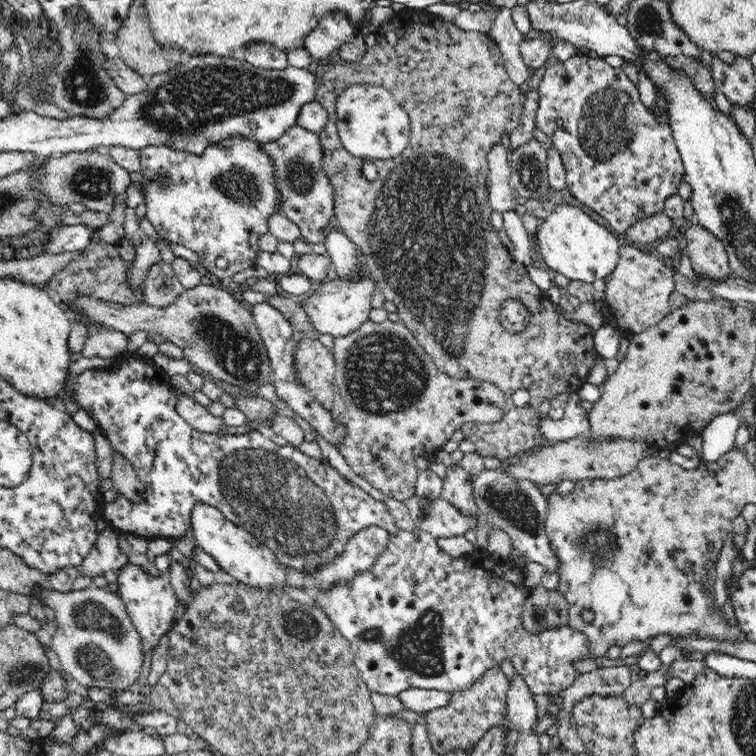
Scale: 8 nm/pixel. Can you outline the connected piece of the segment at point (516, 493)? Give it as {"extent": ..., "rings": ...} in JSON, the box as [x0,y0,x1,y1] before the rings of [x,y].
{"extent":[473,467,558,572],"rings":[[[502,467],[482,470],[480,474],[473,476],[474,501],[478,505],[478,513],[486,517],[490,526],[498,526],[500,530],[508,533],[512,541],[510,562],[514,569],[522,572],[522,568],[516,566],[514,556],[524,556],[527,563],[537,562],[545,566],[546,571],[558,572],[558,557],[550,547],[550,541],[544,532],[546,521],[547,499],[540,493],[540,489],[533,482],[516,480]]]}

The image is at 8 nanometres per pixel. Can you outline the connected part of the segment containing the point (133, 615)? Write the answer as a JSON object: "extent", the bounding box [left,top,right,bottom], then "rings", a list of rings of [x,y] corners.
{"extent":[116,565,178,654],"rings":[[[124,565],[118,569],[117,578],[118,590],[116,591],[122,601],[126,603],[126,611],[130,615],[131,622],[135,630],[142,638],[143,654],[149,650],[155,649],[162,636],[170,632],[170,627],[174,624],[174,614],[178,606],[178,597],[170,584],[170,577],[164,578],[146,574],[142,567],[138,565]]]}

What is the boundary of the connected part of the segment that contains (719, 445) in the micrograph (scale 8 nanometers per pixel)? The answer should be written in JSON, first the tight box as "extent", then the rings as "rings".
{"extent":[700,411,741,462],"rings":[[[734,411],[712,418],[712,422],[700,432],[704,461],[716,462],[723,454],[735,447],[734,439],[741,421],[740,415]]]}

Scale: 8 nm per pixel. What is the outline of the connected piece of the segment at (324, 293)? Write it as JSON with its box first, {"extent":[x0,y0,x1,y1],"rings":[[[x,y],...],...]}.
{"extent":[302,261,377,338],"rings":[[[364,261],[360,262],[362,277],[360,279],[340,279],[322,282],[322,287],[314,292],[312,296],[304,298],[302,305],[306,314],[311,318],[312,326],[319,334],[330,334],[334,338],[346,336],[354,330],[358,330],[363,322],[369,319],[371,311],[371,299],[377,286],[370,278]]]}

